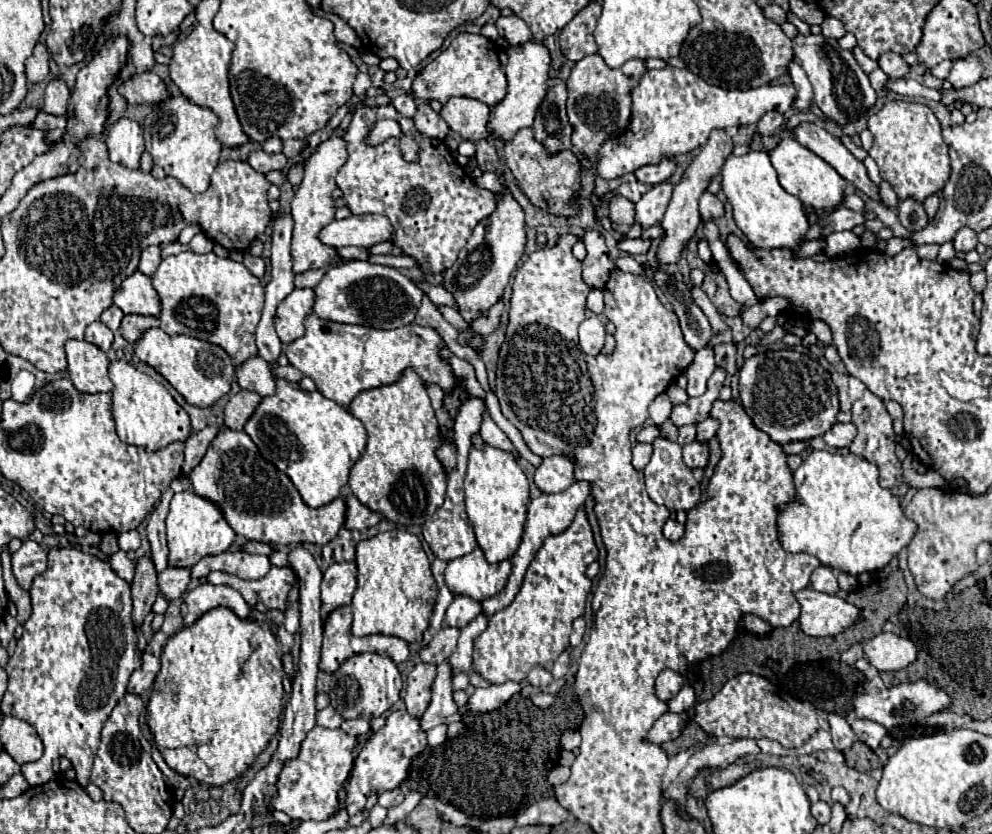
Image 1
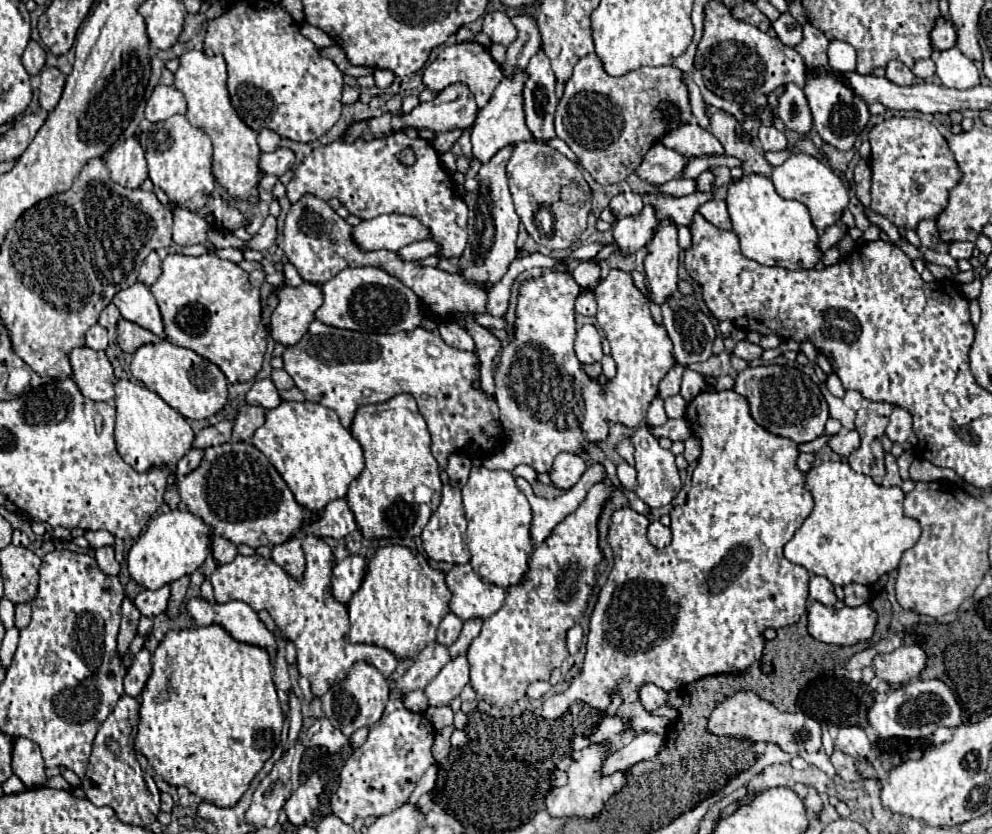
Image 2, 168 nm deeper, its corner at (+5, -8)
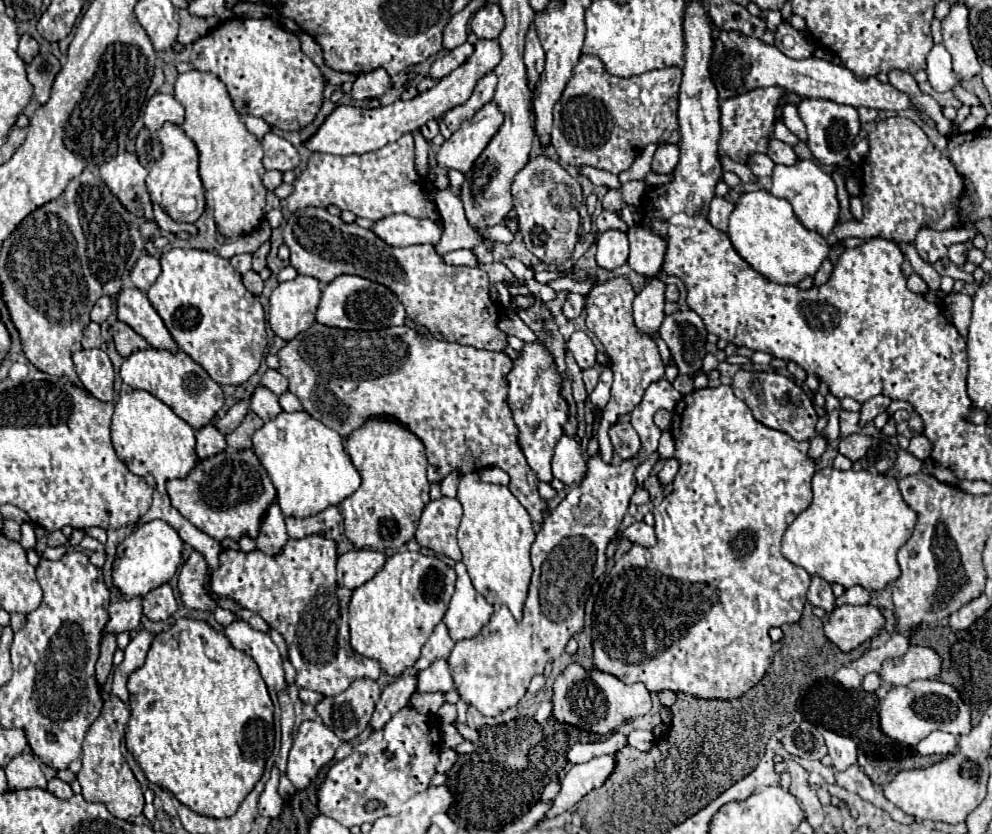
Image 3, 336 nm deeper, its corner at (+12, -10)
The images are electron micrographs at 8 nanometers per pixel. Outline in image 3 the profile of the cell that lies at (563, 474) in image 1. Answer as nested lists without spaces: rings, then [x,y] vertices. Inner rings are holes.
[[[562,436],[556,444],[554,458],[552,458],[552,474],[564,484],[574,484],[586,472],[586,462],[582,458],[580,446],[576,440]]]

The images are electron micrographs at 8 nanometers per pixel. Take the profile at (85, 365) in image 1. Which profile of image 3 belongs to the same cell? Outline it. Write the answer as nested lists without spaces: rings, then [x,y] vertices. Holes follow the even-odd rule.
[[[80,350],[72,354],[78,378],[88,394],[102,402],[114,400],[114,368],[104,350]]]

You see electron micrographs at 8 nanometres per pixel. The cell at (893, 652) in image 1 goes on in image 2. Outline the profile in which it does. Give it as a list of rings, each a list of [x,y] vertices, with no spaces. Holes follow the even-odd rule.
[[[901,646],[889,654],[877,654],[873,660],[875,676],[889,684],[909,684],[917,680],[927,664],[927,654],[921,646]]]

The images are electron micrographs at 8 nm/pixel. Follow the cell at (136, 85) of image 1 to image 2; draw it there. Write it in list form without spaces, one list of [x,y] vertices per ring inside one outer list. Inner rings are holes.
[[[159,84],[153,90],[145,106],[145,118],[149,122],[163,122],[173,114],[185,114],[185,112],[187,112],[185,96],[177,88],[163,86],[163,84]]]

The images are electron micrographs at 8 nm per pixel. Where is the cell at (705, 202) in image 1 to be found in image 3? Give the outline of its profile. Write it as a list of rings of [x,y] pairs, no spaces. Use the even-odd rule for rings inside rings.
[[[714,198],[710,202],[710,210],[708,210],[708,222],[716,228],[716,230],[722,230],[726,232],[728,228],[728,216],[730,212],[734,210],[734,204],[724,200],[724,198]]]

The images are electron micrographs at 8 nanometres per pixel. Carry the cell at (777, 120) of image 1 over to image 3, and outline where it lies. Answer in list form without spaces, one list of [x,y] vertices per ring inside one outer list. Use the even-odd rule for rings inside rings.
[[[768,138],[768,152],[766,152],[776,164],[794,164],[796,162],[796,154],[792,150],[792,146],[776,140],[776,138]]]

